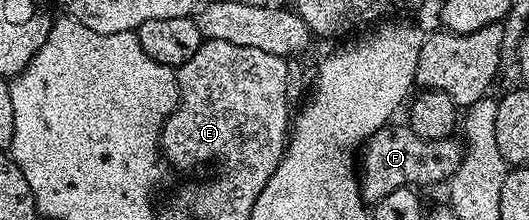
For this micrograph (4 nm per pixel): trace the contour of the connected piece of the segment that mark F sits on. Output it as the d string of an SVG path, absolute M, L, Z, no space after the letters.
M390 124L379 128L359 154L359 189L362 198L366 203L376 204L383 200L383 196L387 196L387 192L395 192L395 188L422 188L449 180L461 164L463 146L457 141L456 137L423 140L415 136L415 132L405 124Z

